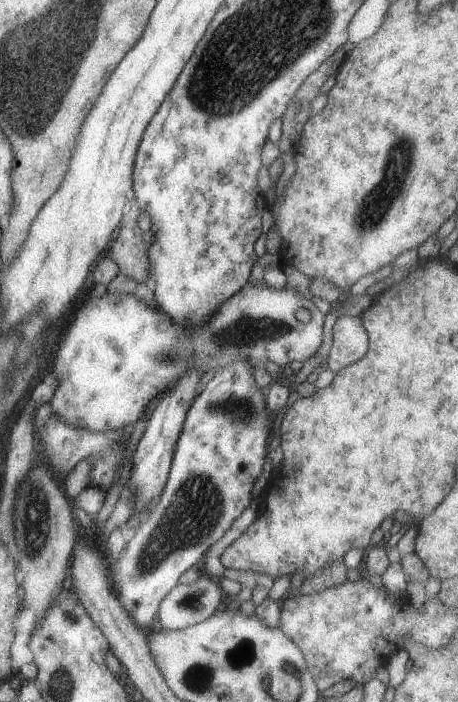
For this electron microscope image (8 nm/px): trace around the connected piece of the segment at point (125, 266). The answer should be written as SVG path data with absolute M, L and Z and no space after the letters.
M131 196L126 211L119 224L118 238L110 242L110 256L120 268L119 274L132 278L134 282L145 282L150 274L150 263L144 244L144 233L138 226L141 210L137 201Z

